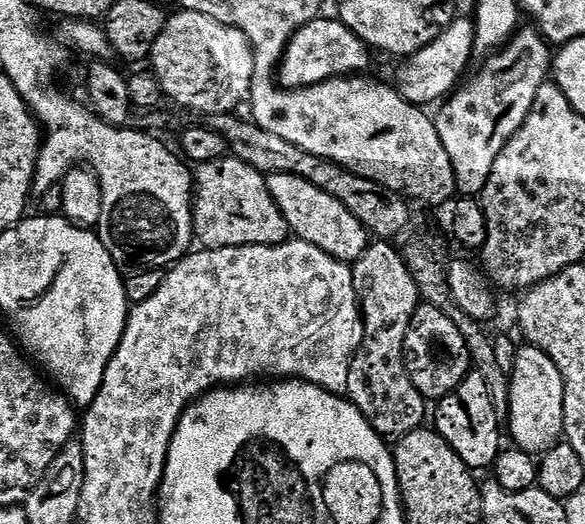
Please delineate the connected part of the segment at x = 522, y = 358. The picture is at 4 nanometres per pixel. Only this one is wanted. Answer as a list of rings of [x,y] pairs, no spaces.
[[[522,346],[518,349],[518,357],[516,358],[516,366],[513,372],[509,373],[510,377],[510,414],[508,417],[508,423],[510,423],[510,432],[508,428],[508,436],[510,436],[517,447],[522,448],[525,452],[531,454],[544,454],[550,448],[555,448],[557,444],[563,439],[564,433],[562,427],[564,426],[564,382],[562,381],[562,375],[560,370],[556,370],[556,362],[552,362],[552,358],[548,358],[546,352],[541,352],[538,348],[532,348],[529,346]]]

